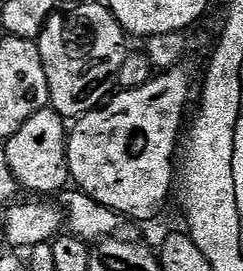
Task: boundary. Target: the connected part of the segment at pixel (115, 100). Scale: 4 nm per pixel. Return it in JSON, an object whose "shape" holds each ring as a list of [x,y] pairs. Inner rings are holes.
{"shape":[[[171,68],[155,73],[150,82],[144,84],[144,88],[115,93],[101,108],[77,119],[66,140],[66,159],[70,165],[73,185],[92,196],[92,200],[116,211],[123,219],[152,221],[165,208],[170,198],[170,189],[176,186],[174,153],[180,150],[178,133],[182,130],[182,117],[186,114],[189,102],[189,76],[182,68]]]}

